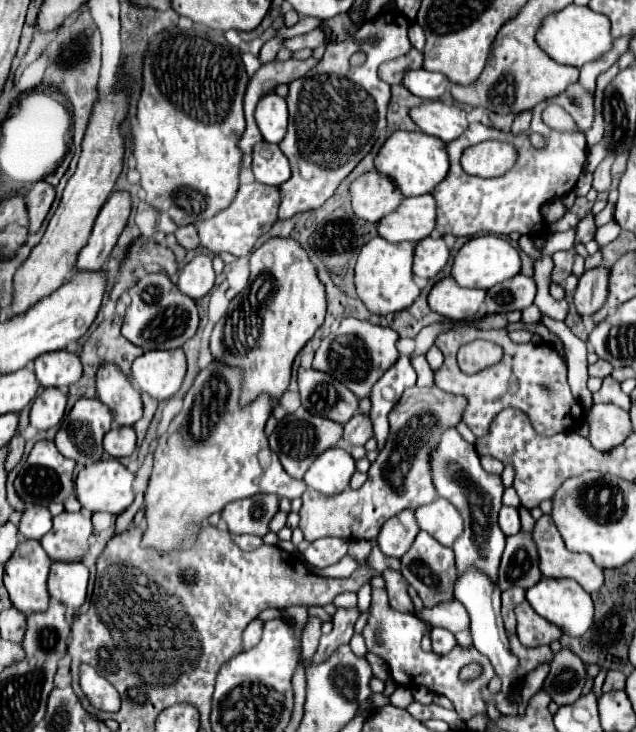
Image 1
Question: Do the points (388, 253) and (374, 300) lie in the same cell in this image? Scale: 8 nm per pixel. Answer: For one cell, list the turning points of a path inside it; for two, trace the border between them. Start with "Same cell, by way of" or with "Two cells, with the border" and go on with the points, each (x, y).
Same cell, by way of (376, 287)

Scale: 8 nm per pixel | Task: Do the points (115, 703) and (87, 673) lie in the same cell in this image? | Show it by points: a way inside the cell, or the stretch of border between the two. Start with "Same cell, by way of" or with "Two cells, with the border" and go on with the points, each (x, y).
Same cell, by way of (101, 691)

